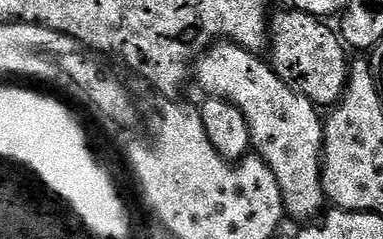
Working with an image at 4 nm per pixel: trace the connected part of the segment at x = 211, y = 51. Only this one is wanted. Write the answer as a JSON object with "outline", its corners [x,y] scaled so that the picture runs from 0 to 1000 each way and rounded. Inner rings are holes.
{"outline":[[[569,172],[548,188],[527,226],[535,230],[527,243],[522,230],[509,259],[509,343],[514,326],[517,351],[538,377],[533,385],[538,397],[569,402],[611,427],[634,469],[634,485],[645,485],[658,623],[702,690],[708,720],[718,720],[718,753],[728,753],[728,787],[739,803],[747,900],[757,916],[825,916],[841,891],[838,858],[851,858],[854,845],[838,782],[843,494],[830,448],[820,444],[812,418],[794,410],[789,393],[773,393],[749,351],[739,351],[734,322],[715,301],[710,272],[695,247],[689,259],[681,234],[663,213],[640,209],[616,176]]]}

